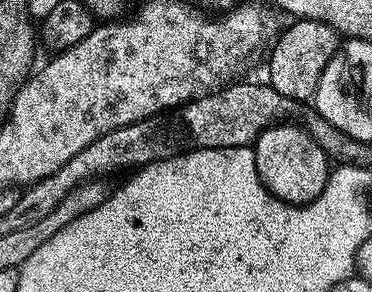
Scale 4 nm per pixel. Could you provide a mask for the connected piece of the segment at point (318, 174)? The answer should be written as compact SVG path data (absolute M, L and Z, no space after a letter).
M290 122L271 124L254 141L252 147L256 158L256 174L260 174L264 186L276 198L289 204L306 204L324 190L332 171L332 161L301 123L286 123Z

